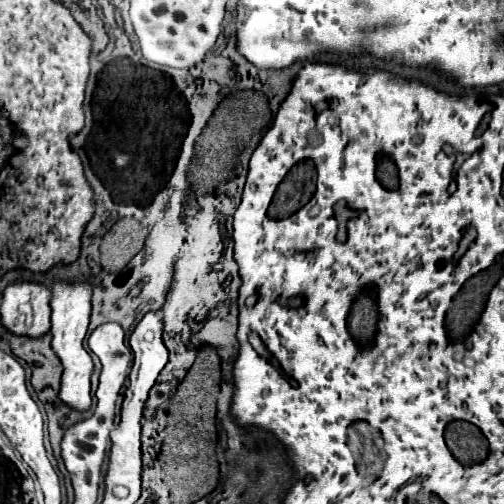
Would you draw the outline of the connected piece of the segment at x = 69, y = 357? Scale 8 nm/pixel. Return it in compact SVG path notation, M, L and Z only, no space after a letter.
M57 280L51 288L53 298L51 298L51 334L53 334L53 350L63 362L63 378L61 378L61 392L59 398L69 404L73 410L87 410L91 406L91 382L89 376L93 372L93 362L89 352L83 348L83 338L87 334L89 326L89 316L91 316L91 296L93 296L93 286L87 280Z

